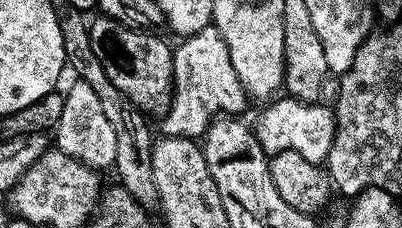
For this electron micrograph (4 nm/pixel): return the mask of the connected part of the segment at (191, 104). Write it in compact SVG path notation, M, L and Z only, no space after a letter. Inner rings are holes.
M213 23L177 43L179 45L174 49L174 97L164 117L171 134L198 139L219 115L241 114L248 102L248 94L236 75L228 47Z

